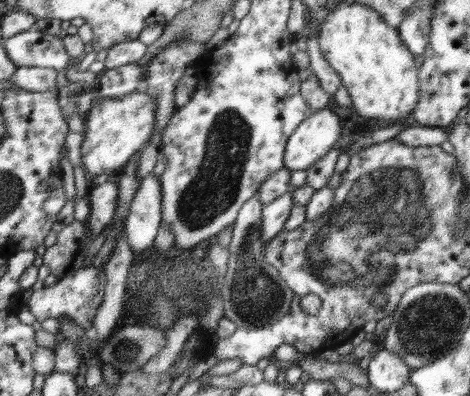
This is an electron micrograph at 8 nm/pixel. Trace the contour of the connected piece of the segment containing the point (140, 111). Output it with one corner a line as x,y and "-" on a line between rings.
137,89
121,99
95,97
85,119
85,140
80,147
83,167
89,173
98,176
124,167
131,157
148,143
148,139
152,137
156,118
155,99
147,94

